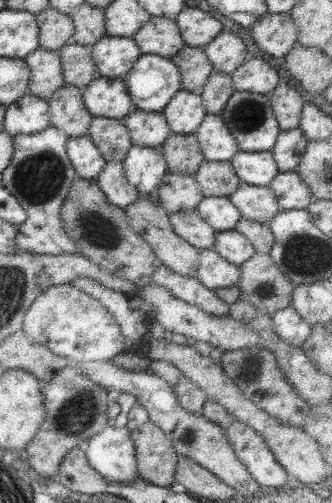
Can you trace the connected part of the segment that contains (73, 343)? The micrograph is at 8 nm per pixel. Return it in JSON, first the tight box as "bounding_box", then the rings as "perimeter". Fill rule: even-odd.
{"bounding_box":[21,284,125,362],"perimeter":[[[71,284],[49,286],[45,292],[39,294],[21,321],[21,331],[35,343],[45,346],[50,353],[64,357],[69,362],[107,361],[120,354],[125,347],[121,330],[112,315],[90,295],[77,291]]]}

